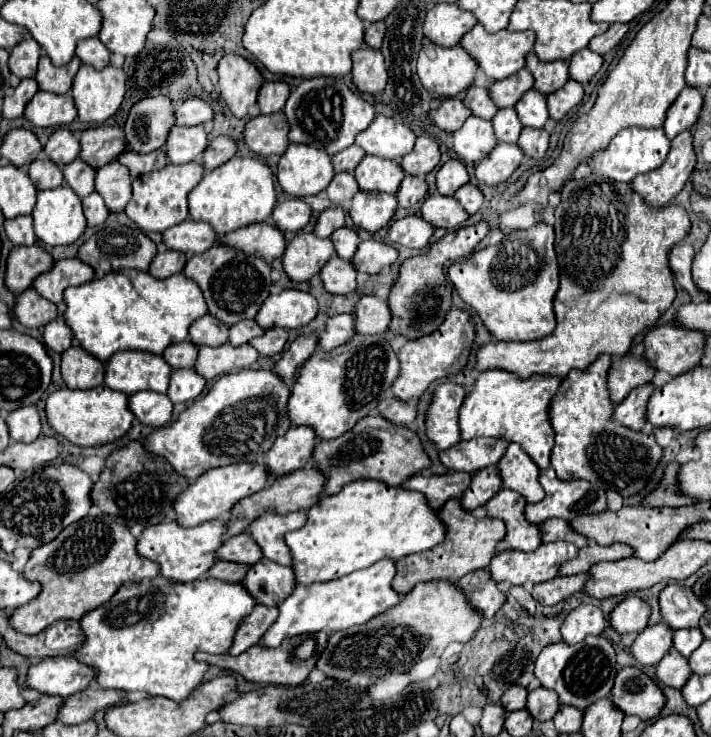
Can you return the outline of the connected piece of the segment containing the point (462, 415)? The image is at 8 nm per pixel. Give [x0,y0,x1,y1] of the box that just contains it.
[458,370,560,470]

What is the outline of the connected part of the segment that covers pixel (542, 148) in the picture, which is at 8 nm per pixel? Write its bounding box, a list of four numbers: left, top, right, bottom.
[518,128,550,158]

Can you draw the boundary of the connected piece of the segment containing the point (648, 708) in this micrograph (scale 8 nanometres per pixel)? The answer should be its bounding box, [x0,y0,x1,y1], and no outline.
[612,666,666,720]

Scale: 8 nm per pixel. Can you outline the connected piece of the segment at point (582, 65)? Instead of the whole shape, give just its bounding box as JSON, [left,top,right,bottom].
[570,48,604,84]

